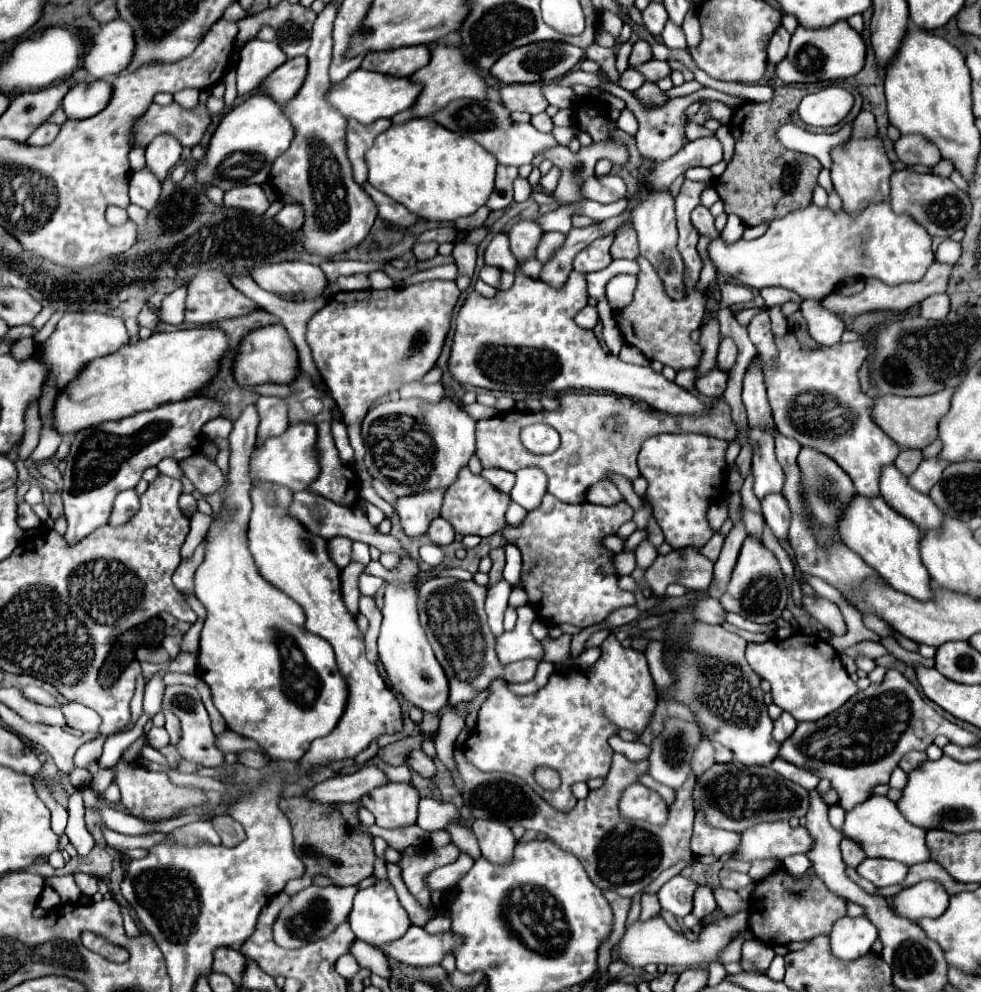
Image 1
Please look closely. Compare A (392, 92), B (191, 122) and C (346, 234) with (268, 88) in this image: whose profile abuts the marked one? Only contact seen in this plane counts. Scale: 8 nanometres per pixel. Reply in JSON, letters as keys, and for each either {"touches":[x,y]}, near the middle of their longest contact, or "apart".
{"A":"apart","B":"apart","C":{"touches":[302,83]}}

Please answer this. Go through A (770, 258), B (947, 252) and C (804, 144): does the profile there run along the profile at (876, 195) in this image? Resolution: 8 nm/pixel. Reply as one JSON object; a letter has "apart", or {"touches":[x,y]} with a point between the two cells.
{"A":{"touches":[863,208]},"B":"apart","C":{"touches":[833,147]}}

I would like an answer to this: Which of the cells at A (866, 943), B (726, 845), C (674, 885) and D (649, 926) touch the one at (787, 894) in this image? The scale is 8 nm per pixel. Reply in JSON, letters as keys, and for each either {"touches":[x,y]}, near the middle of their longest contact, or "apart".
{"A":{"touches":[835,921]},"B":"apart","C":"apart","D":{"touches":[747,918]}}

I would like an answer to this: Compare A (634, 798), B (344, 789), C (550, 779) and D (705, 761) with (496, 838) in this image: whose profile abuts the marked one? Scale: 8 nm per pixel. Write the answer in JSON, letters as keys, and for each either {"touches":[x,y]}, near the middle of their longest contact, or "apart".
{"A":"apart","B":"apart","C":"apart","D":"apart"}

